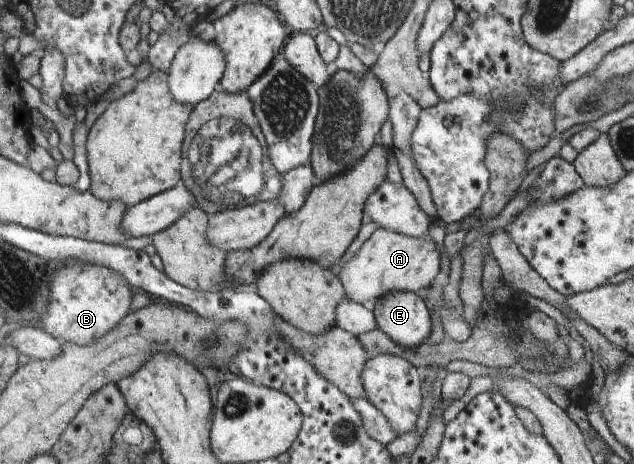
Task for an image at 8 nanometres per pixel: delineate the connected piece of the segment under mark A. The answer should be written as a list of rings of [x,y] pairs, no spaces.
[[[379,227],[362,244],[360,250],[340,270],[340,278],[346,288],[347,296],[363,305],[372,307],[382,298],[396,291],[423,293],[434,285],[440,274],[440,250],[430,235],[421,237],[394,232],[392,229]]]

